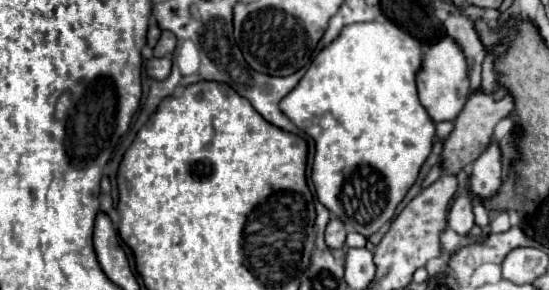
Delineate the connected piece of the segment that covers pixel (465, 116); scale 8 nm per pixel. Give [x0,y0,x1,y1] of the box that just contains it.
[443,85,515,175]

